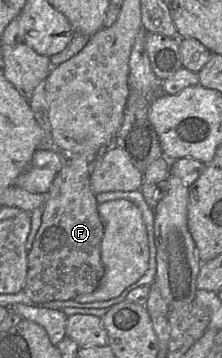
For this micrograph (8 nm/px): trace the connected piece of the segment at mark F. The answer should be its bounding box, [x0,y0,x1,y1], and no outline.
[23,147,110,303]

